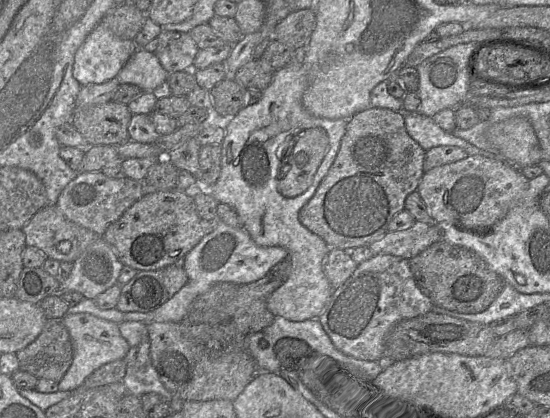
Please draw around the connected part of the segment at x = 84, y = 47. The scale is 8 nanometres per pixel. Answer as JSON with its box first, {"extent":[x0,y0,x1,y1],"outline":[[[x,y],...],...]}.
{"extent":[73,22,137,86],"outline":[[[100,22],[77,50],[73,76],[82,86],[112,80],[137,48],[134,40],[116,36]]]}

